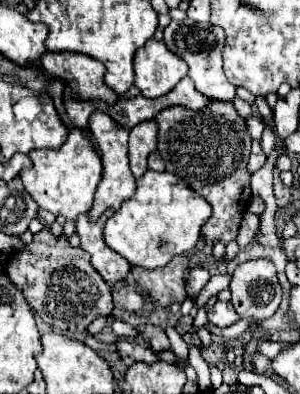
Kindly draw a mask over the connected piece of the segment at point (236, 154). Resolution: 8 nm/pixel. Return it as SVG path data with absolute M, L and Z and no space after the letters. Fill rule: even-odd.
M211 102L209 108L199 110L199 112L185 110L183 106L165 108L163 112L159 112L155 116L155 122L159 126L157 152L163 156L167 172L171 172L171 174L179 176L183 182L187 182L213 208L211 218L201 228L205 242L213 244L215 240L223 240L227 244L229 240L235 240L239 222L241 222L241 214L245 212L245 208L251 200L251 174L245 168L245 164L249 160L249 152L251 152L251 140L249 140L249 134L245 132L243 118L235 112L231 102Z

